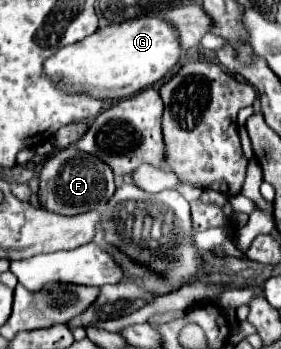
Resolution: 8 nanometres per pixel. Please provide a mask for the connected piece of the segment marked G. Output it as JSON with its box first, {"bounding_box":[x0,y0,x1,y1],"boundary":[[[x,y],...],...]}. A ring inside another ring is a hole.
{"bounding_box":[43,16,181,100],"boundary":[[[143,16],[133,22],[99,28],[85,40],[61,48],[43,62],[43,72],[67,92],[89,94],[101,100],[123,100],[163,80],[177,64],[179,56],[181,46],[177,42],[177,30],[161,18]]]}

